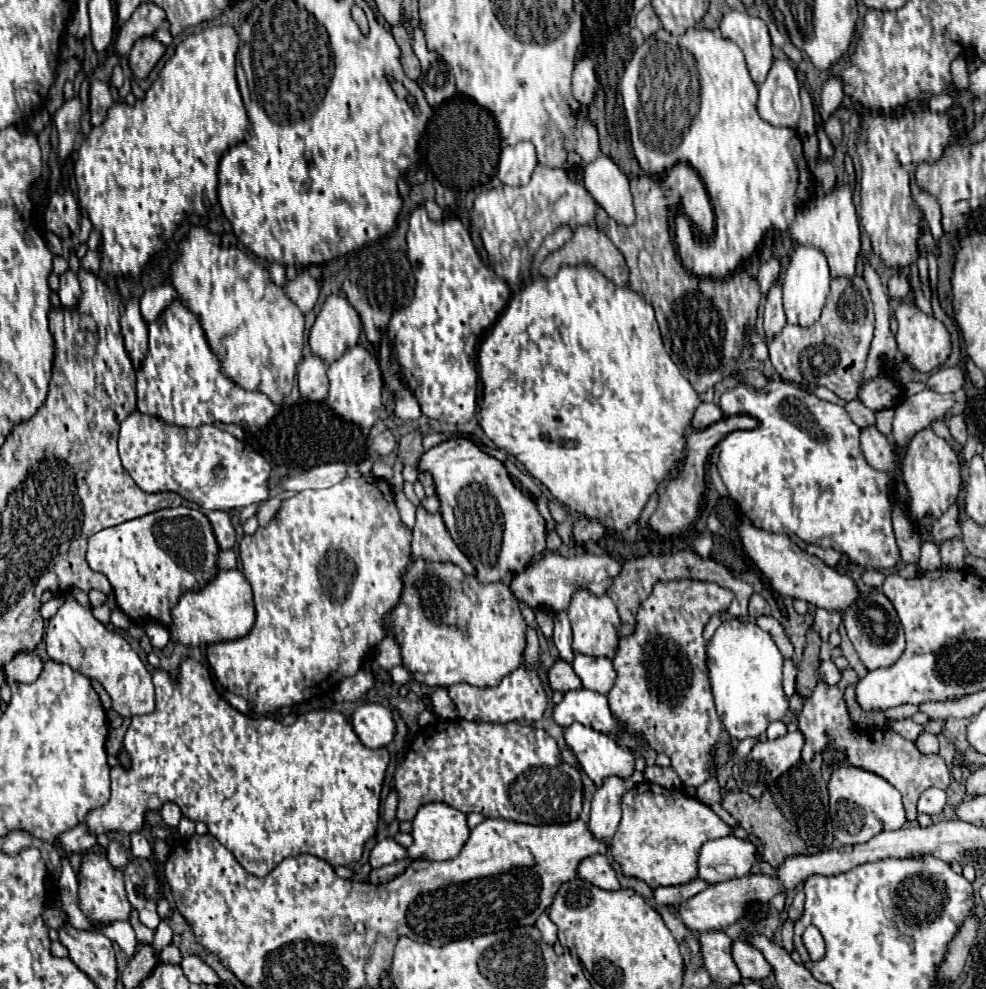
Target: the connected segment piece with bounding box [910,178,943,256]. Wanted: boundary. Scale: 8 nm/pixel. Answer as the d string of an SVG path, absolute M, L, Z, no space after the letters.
M915 178L911 181L910 186L914 202L923 210L924 216L929 223L931 233L935 240L935 256L938 256L939 238L943 234L940 206L933 195L919 188Z

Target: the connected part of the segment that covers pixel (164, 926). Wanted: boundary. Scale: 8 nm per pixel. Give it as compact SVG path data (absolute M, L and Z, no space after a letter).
M161 922L159 924L159 928L155 930L155 938L153 938L153 942L151 942L151 946L155 948L155 952L159 954L167 944L171 942L171 928L169 928L169 924L167 922Z

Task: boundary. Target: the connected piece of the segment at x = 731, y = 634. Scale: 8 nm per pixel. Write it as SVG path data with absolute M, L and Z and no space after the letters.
M735 618L723 622L707 646L707 668L717 712L731 738L759 738L773 720L781 720L789 710L783 692L783 656L771 636L757 624Z

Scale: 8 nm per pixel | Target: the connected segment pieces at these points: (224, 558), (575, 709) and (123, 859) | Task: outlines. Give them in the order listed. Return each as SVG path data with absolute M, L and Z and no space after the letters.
M221 550L217 564L219 564L219 568L221 568L221 570L237 568L237 556L235 556L235 552L233 552L233 550L227 550L227 552L223 552L223 550Z
M585 688L565 692L563 700L559 704L555 704L555 708L553 708L553 720L561 728L567 728L573 722L579 722L597 732L611 734L623 748L629 748L629 750L635 750L637 744L643 744L641 738L621 732L621 728L617 726L613 714L609 710L607 698L603 694L591 692Z
M113 840L113 842L109 844L109 848L107 848L107 858L109 858L109 864L111 864L113 868L119 868L119 870L127 864L127 852L125 852L125 848L123 848L117 840Z

